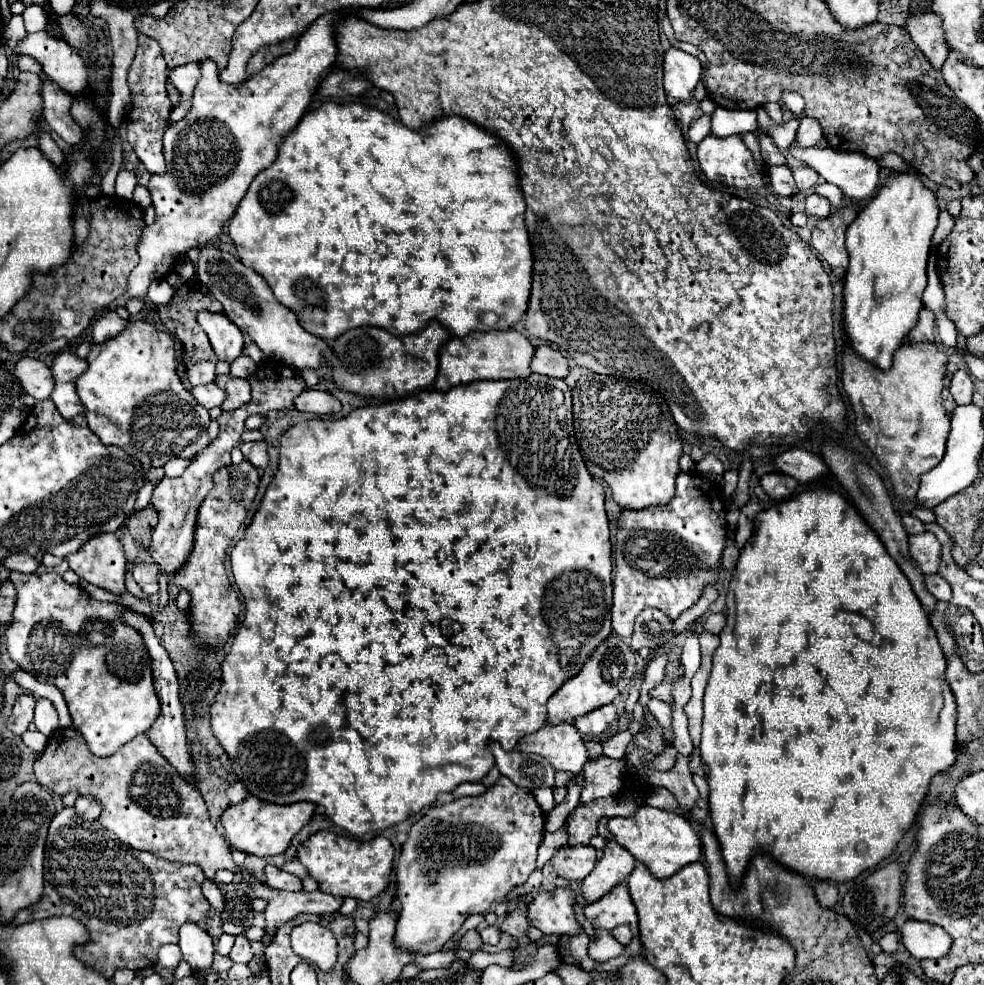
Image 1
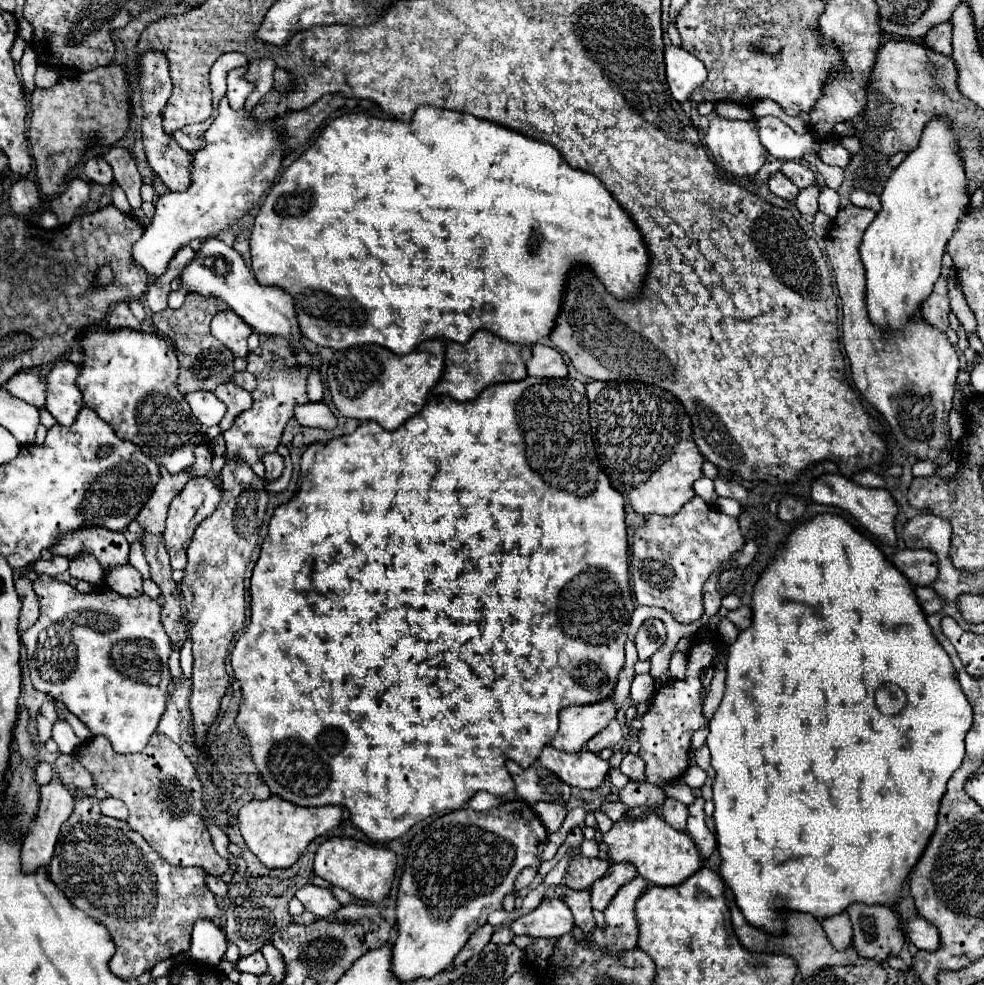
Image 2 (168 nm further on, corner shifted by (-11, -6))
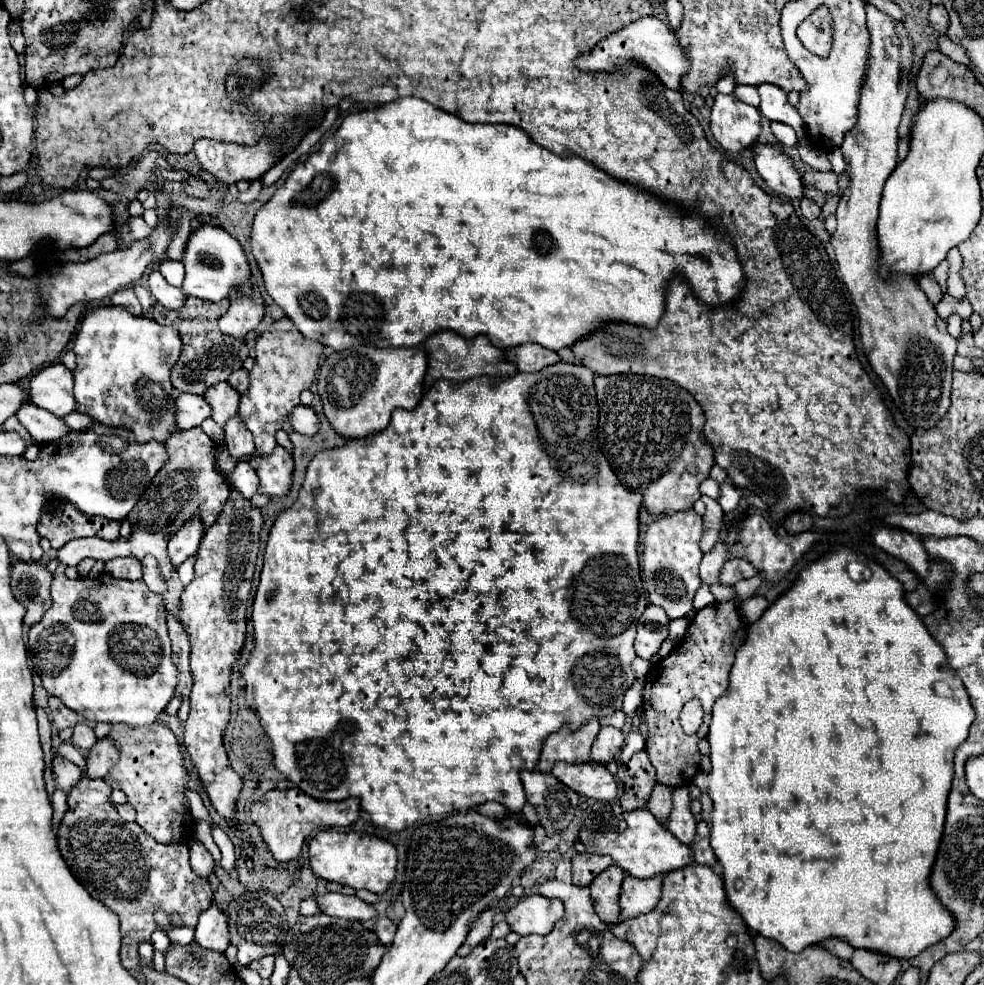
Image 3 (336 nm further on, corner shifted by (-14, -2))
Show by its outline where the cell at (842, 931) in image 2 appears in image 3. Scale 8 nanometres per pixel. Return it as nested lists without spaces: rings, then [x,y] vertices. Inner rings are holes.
[[[831,937],[831,939],[827,939],[827,941],[823,941],[823,943],[829,943],[829,951],[833,951],[837,957],[841,957],[841,959],[849,959],[851,955],[853,955],[853,947],[847,943],[847,941],[843,941],[843,939],[835,939],[835,937]]]

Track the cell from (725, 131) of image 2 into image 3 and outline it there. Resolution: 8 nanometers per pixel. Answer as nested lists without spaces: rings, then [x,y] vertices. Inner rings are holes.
[[[717,95],[709,127],[715,141],[727,153],[743,153],[755,147],[761,135],[761,113],[757,107],[741,103],[733,95]]]

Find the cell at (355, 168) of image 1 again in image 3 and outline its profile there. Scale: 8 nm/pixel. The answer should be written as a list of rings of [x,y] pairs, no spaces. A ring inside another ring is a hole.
[[[403,97],[395,103],[381,105],[379,109],[347,115],[333,139],[327,141],[321,151],[311,153],[303,163],[299,163],[289,173],[281,189],[277,189],[257,211],[251,231],[253,257],[263,273],[267,293],[305,337],[323,341],[323,345],[329,345],[335,351],[361,343],[375,347],[417,347],[423,339],[429,339],[439,331],[455,331],[463,337],[489,335],[491,343],[499,349],[539,343],[547,349],[559,351],[563,347],[571,347],[577,339],[595,331],[605,321],[625,321],[651,329],[663,315],[665,285],[679,271],[687,275],[693,293],[707,305],[727,305],[735,299],[735,295],[739,295],[745,277],[731,245],[731,239],[727,239],[721,229],[715,233],[715,229],[703,223],[697,215],[675,211],[669,203],[661,203],[659,197],[609,177],[577,155],[559,157],[527,139],[519,127],[467,123],[457,115],[439,111],[431,107],[431,103],[415,97]]]

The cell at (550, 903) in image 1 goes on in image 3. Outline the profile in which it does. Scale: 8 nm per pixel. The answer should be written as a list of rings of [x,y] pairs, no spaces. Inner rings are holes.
[[[543,895],[523,897],[513,909],[505,913],[511,931],[519,935],[547,935],[551,927],[563,917],[563,903],[559,899],[547,899]]]

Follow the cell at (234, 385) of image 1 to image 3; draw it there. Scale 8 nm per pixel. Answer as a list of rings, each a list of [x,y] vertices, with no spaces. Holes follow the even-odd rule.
[[[225,381],[225,383],[217,383],[217,385],[209,387],[207,393],[205,393],[205,399],[213,407],[213,415],[211,415],[213,421],[219,427],[225,427],[225,423],[237,413],[241,395]]]

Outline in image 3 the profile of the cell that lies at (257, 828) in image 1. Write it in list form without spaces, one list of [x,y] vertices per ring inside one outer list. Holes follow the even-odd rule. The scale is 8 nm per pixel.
[[[291,787],[285,791],[273,789],[265,793],[259,801],[251,805],[251,819],[259,827],[259,833],[267,845],[267,849],[273,853],[273,857],[279,863],[293,861],[299,853],[301,847],[305,845],[307,837],[314,834],[323,825],[327,827],[346,827],[357,821],[359,817],[359,799],[349,797],[345,801],[317,801],[303,791]]]

